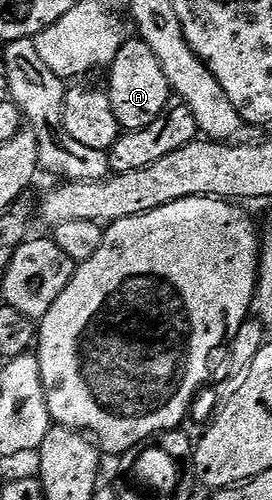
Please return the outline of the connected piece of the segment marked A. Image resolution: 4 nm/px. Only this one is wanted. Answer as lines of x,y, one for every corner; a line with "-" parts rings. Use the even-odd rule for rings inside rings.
130,37
118,50
112,63
107,67
109,86
107,93
111,100
111,109
115,111
115,120
119,120
122,131
142,130
151,124
151,120
161,117
161,113
171,105
171,91
167,75
159,64
159,59
140,37

